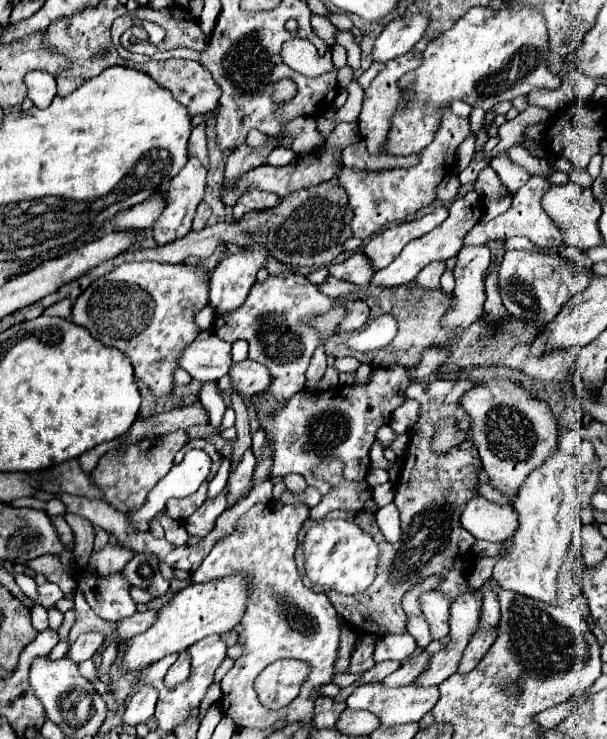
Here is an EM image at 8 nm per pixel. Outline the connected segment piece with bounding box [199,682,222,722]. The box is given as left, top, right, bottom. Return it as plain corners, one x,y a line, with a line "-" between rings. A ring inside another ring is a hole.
214,682
210,689
208,690
208,693
206,693
204,699
202,700
200,704
200,715
199,715
199,721
201,722
202,719
204,719
204,715
206,715
206,711
208,711
208,708
218,702
222,696
222,690
218,683

